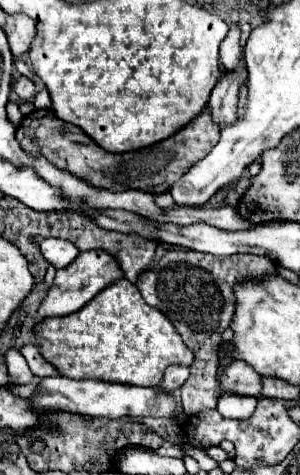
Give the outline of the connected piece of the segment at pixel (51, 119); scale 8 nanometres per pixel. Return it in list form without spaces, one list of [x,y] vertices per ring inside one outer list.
[[[35,110],[33,114],[25,116],[17,128],[17,142],[29,156],[41,156],[47,158],[53,166],[59,170],[65,170],[81,180],[85,180],[89,186],[109,192],[123,192],[123,190],[143,190],[149,194],[163,194],[169,192],[169,188],[201,158],[205,158],[211,148],[219,142],[219,126],[213,124],[209,112],[205,110],[201,116],[197,116],[191,124],[187,124],[183,130],[179,130],[175,136],[137,150],[137,152],[125,152],[125,154],[111,154],[105,152],[101,146],[97,146],[81,128],[75,128],[73,124],[67,124],[59,120],[51,110]]]

